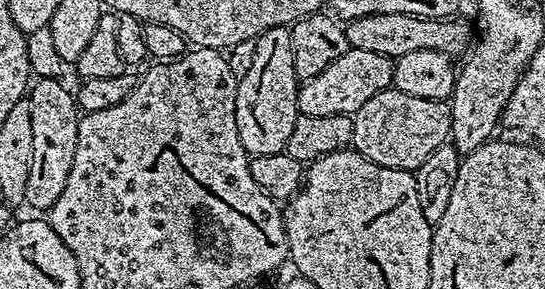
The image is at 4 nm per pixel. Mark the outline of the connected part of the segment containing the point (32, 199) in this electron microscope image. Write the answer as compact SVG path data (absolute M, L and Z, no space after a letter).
M35 79L29 85L25 97L28 115L32 118L32 163L28 166L28 186L24 190L25 207L35 208L35 213L46 214L68 182L68 170L72 170L72 154L76 154L76 130L80 113L76 96L62 85L61 79Z

